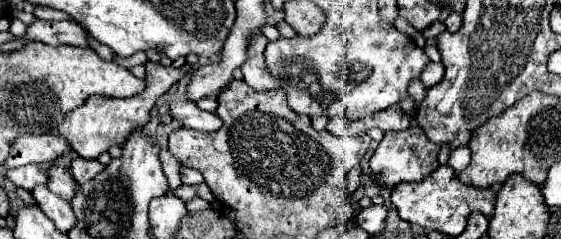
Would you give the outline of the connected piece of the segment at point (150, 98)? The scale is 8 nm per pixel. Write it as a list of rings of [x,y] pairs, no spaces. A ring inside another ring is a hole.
[[[146,63],[146,89],[140,95],[128,97],[128,99],[110,99],[102,95],[92,95],[86,99],[84,105],[74,109],[64,117],[64,121],[58,125],[58,135],[68,141],[72,151],[84,159],[98,159],[100,153],[108,151],[110,145],[124,145],[132,129],[146,125],[150,121],[150,109],[158,101],[162,93],[166,93],[174,83],[178,83],[188,71],[184,67],[164,67],[162,63]]]

